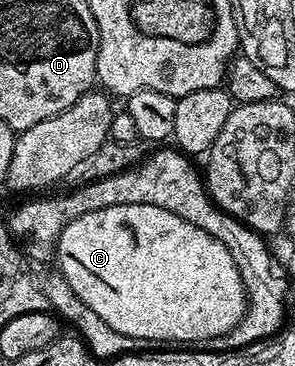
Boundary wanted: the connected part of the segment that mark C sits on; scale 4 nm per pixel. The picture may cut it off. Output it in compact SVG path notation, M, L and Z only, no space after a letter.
M128 203L127 205L111 205L107 209L98 209L91 213L86 213L81 217L75 217L65 228L62 229L58 237L55 264L61 270L64 286L75 289L75 297L83 301L115 333L127 333L127 337L139 337L156 341L156 339L166 339L169 345L205 345L210 339L226 335L245 315L247 306L247 296L245 293L245 280L243 271L237 268L234 252L228 251L223 244L215 237L211 237L203 229L191 225L191 221L183 221L183 217L175 217L175 213L167 213L167 209L159 209L159 205L139 205L138 203Z

